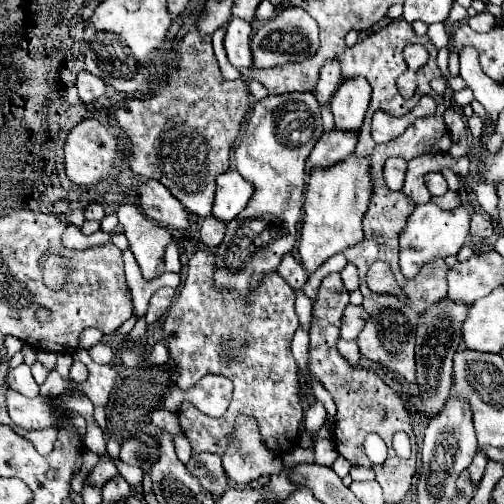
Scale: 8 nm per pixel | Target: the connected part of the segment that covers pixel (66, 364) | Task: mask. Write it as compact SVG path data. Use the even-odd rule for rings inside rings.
M60 353L58 355L58 363L56 363L56 371L64 379L70 379L70 367L72 367L72 355L70 353Z

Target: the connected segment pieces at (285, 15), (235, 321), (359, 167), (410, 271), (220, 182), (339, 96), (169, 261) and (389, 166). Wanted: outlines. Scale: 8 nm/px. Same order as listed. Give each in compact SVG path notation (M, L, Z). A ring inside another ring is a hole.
M284 7L276 17L268 19L264 27L260 27L252 37L252 53L254 53L254 67L274 67L282 63L304 61L318 51L318 25L316 21L302 9L302 7Z
M194 255L188 263L188 277L180 291L180 297L172 303L164 321L164 339L170 355L174 357L184 391L198 383L208 373L228 375L234 383L234 397L228 411L220 417L206 417L184 401L178 409L180 427L192 445L192 453L218 453L226 449L226 437L232 429L234 417L246 413L258 419L260 435L274 453L286 453L298 443L300 421L304 409L300 403L300 375L296 361L290 353L292 335L298 329L298 317L294 311L296 295L278 273L268 273L262 285L250 297L250 307L244 307L236 295L218 291L212 281L214 257Z
M350 155L330 169L314 169L310 173L308 189L304 193L304 221L298 243L298 253L308 273L316 273L328 257L362 241L362 215L372 191L368 167L370 161Z
M434 203L426 205L416 205L412 215L408 217L406 229L400 235L400 269L406 279L414 279L422 265L436 261L436 259L446 259L450 255L456 255L466 237L468 237L468 225L470 225L470 215L466 207L458 207L454 211L442 211Z
M226 171L216 177L216 197L212 215L218 221L232 221L250 201L254 187L240 177L238 171Z
M364 77L346 79L330 101L336 127L342 131L358 131L370 103L370 85Z
M172 243L172 245L168 245L164 261L166 271L180 272L182 265L180 263L180 253L177 245L174 245L174 243Z
M390 157L384 165L384 181L392 191L400 191L408 171L408 161L402 157Z

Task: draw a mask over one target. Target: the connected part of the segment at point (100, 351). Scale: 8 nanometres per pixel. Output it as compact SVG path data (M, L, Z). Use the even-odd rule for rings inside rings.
M104 343L94 345L94 347L90 349L90 355L92 355L92 359L94 359L96 363L110 363L110 361L112 361L112 349L110 349L108 345L104 345Z

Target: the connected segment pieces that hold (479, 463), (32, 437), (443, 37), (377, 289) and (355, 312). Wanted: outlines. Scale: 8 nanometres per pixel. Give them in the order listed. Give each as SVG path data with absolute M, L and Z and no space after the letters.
M478 449L478 453L476 453L476 457L474 457L472 465L468 467L468 471L470 471L470 477L472 477L472 481L474 481L474 483L478 483L478 481L482 479L482 475L484 475L484 469L486 469L486 463L488 463L486 455L484 455L484 453Z
M56 427L40 429L40 431L24 431L24 437L34 445L34 449L41 455L47 455L56 441Z
M432 23L432 25L428 27L428 37L432 39L432 43L434 43L438 49L448 46L448 35L446 35L442 23Z
M376 261L370 267L370 271L366 275L366 283L374 293L392 293L392 295L398 295L398 297L404 295L404 291L396 285L396 279L394 279L390 267L382 261Z
M348 305L346 307L346 319L344 319L344 331L342 331L342 339L352 341L358 337L362 325L366 321L366 311L364 307L356 307L356 305Z

